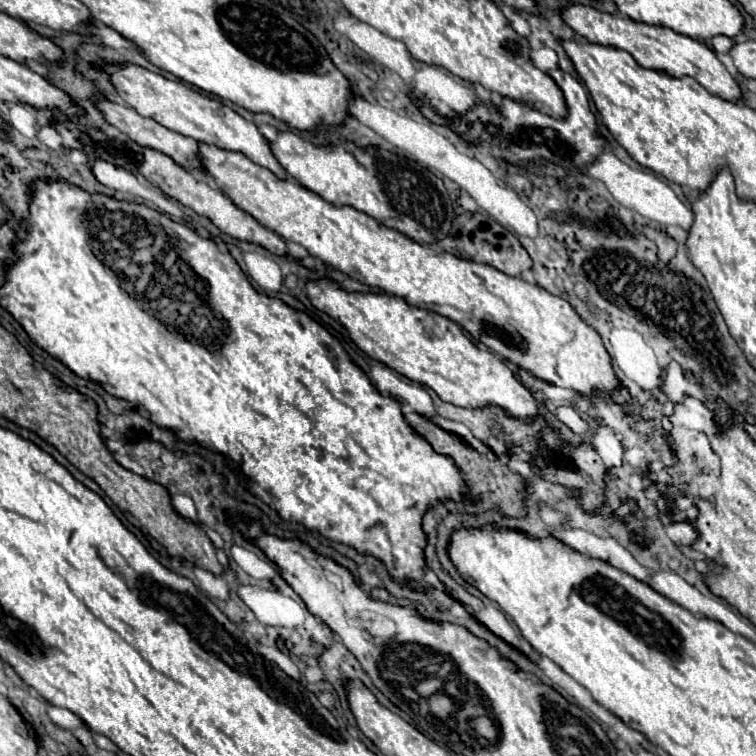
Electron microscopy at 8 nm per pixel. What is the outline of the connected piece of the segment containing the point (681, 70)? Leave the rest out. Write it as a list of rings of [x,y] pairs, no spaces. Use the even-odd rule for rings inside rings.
[[[571,4],[561,10],[563,22],[583,36],[587,42],[593,44],[605,44],[605,46],[615,46],[625,52],[629,52],[643,68],[655,68],[671,76],[691,76],[695,78],[703,88],[707,88],[711,94],[717,94],[725,100],[739,102],[741,92],[733,76],[725,70],[725,66],[719,62],[713,50],[709,50],[707,44],[701,40],[695,40],[691,36],[683,36],[673,32],[671,28],[665,26],[655,26],[655,24],[645,24],[645,22],[635,22],[623,16],[599,12],[593,6],[583,6],[583,4]]]

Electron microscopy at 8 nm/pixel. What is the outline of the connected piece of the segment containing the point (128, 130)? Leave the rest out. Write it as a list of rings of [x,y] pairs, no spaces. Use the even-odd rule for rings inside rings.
[[[97,98],[97,100],[95,100],[95,108],[103,114],[103,118],[105,118],[111,126],[119,128],[123,134],[127,134],[127,136],[129,136],[131,140],[135,140],[137,144],[147,146],[147,148],[155,148],[155,150],[159,150],[159,152],[171,156],[171,158],[173,158],[177,164],[181,164],[181,166],[187,164],[187,166],[191,166],[191,168],[201,170],[201,162],[199,162],[199,158],[197,158],[197,142],[195,142],[193,138],[181,136],[181,134],[177,134],[177,132],[173,132],[173,130],[167,130],[165,126],[157,124],[155,120],[143,118],[141,114],[137,114],[137,110],[127,108],[127,106],[121,106],[121,104],[111,102],[111,100],[107,100],[107,98]]]

